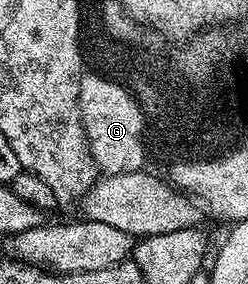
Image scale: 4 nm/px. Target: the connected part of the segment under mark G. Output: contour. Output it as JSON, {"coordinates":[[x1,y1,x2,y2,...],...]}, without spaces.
{"coordinates":[[101,74,80,77,80,117,92,151,92,161,101,173,113,176,139,172,144,164,144,124,146,117,139,102,123,84]]}

